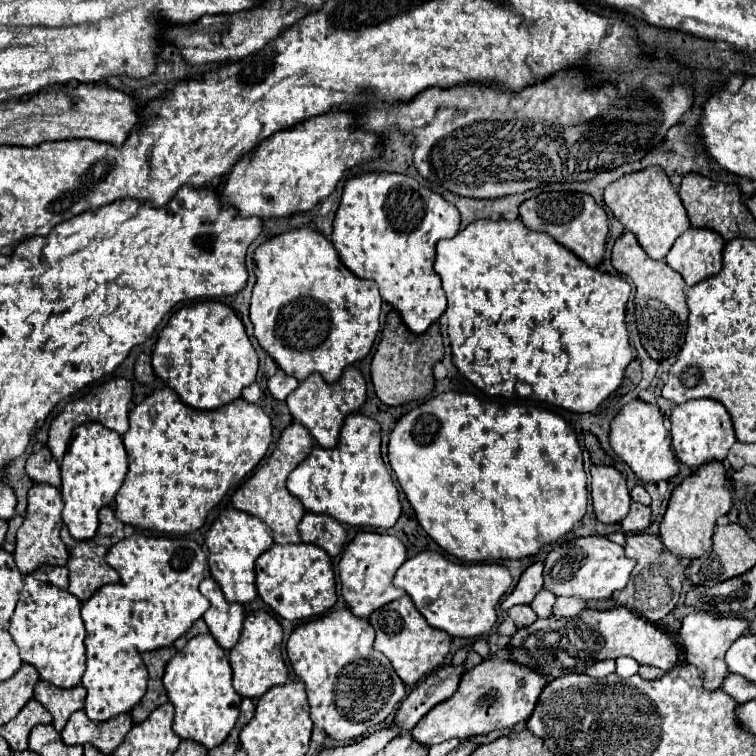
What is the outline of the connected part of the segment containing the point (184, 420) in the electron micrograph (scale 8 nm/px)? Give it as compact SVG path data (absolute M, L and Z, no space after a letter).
M164 386L146 396L130 412L130 428L122 440L128 452L130 470L116 494L116 518L124 524L166 534L190 534L204 524L206 514L222 500L222 496L230 488L236 488L266 456L272 442L272 422L258 404L250 404L242 398L218 410L194 410L186 406L172 388Z

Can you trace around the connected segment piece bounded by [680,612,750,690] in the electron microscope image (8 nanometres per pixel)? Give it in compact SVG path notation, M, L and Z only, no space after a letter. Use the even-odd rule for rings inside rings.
M694 612L688 614L682 620L682 628L680 628L680 638L684 642L684 650L686 650L686 660L694 666L698 666L706 678L704 678L704 688L706 690L716 690L722 686L724 682L724 674L730 674L726 662L724 662L724 654L726 650L732 646L732 642L736 642L736 638L740 638L742 634L746 634L750 628L748 620L744 618L736 618L736 616L728 616L728 618L714 618L706 612Z

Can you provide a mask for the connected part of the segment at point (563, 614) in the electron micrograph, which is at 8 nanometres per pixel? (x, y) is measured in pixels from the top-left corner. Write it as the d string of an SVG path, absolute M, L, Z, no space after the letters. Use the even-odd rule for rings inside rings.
M574 596L558 598L554 604L554 616L556 618L572 618L584 608L586 608L586 600L582 600L582 598L574 598Z

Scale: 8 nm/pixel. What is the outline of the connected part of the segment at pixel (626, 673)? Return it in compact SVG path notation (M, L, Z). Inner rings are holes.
M618 658L616 660L616 672L622 676L622 678L630 678L638 672L640 664L636 664L632 658Z

